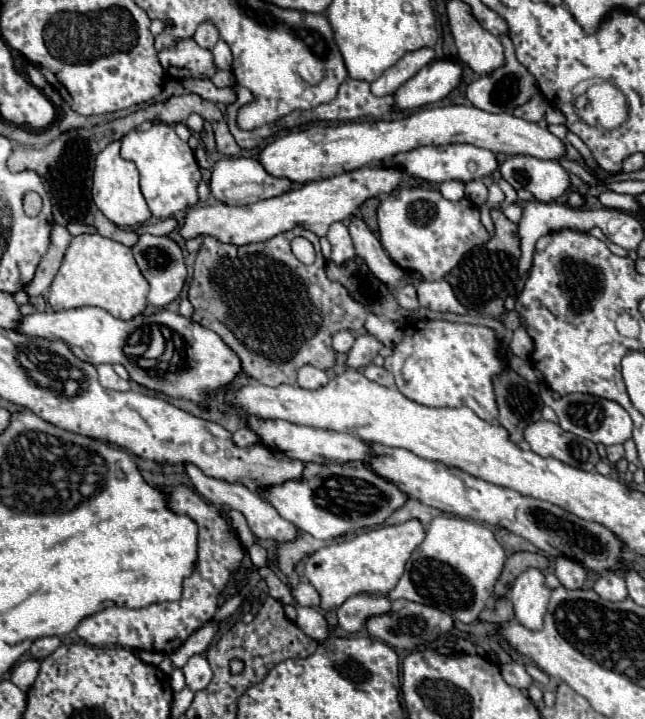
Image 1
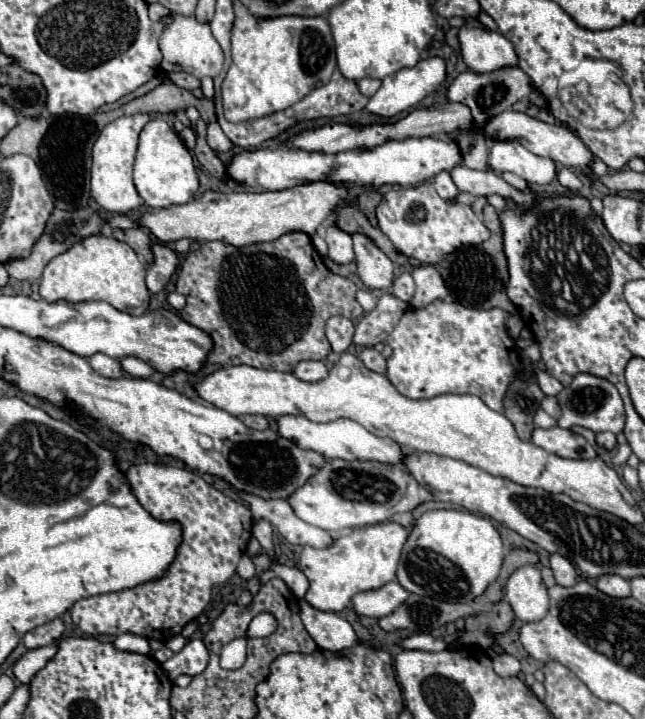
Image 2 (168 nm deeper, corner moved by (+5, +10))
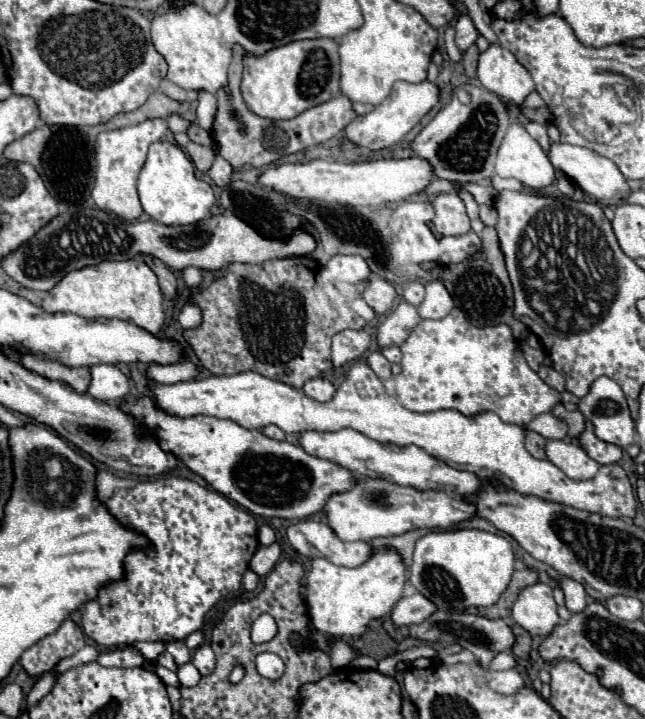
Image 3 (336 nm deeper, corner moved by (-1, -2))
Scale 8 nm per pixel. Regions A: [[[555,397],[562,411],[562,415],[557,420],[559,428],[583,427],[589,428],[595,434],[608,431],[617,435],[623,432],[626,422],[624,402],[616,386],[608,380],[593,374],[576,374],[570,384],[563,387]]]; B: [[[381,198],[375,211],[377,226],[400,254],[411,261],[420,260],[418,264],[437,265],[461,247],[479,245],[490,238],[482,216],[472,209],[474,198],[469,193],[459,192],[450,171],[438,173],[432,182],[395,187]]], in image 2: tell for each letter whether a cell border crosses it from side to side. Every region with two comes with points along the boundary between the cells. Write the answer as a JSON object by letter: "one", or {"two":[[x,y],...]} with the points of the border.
{"A":"one","B":{"two":[[432,182],[435,191],[443,198],[452,199],[459,192]]}}

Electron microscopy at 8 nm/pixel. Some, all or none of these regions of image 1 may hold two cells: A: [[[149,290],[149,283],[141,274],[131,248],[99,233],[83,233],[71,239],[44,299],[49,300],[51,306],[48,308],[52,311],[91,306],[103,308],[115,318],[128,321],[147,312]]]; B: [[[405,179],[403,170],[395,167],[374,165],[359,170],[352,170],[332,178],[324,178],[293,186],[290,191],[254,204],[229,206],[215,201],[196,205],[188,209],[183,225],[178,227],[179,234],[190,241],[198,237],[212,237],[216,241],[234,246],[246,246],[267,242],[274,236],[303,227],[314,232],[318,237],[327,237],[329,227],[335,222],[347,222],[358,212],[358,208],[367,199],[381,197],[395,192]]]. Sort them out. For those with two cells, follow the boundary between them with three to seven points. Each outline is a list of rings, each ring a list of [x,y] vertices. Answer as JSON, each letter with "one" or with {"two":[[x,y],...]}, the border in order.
{"A":"one","B":"one"}

